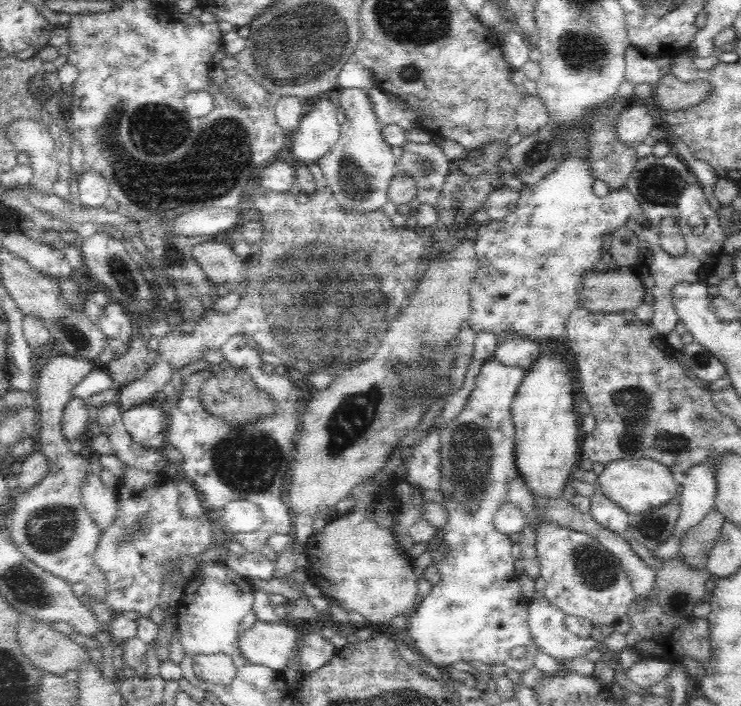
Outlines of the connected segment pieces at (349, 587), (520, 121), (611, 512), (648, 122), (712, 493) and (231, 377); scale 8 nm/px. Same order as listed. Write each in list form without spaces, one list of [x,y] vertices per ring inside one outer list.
[[[391,476],[370,504],[357,501],[352,511],[341,517],[329,519],[329,523],[307,541],[305,555],[309,580],[320,589],[322,596],[334,598],[340,608],[347,612],[358,612],[371,627],[386,625],[395,616],[410,616],[419,607],[418,578],[412,569],[412,556],[406,555],[394,537],[394,516],[401,504],[397,502],[396,485],[401,480]]]
[[[527,95],[520,101],[515,115],[515,124],[522,139],[542,130],[549,121],[546,105],[537,95]]]
[[[597,489],[589,500],[591,503],[589,514],[597,524],[618,535],[624,535],[629,530],[628,516],[625,510],[612,503],[612,500],[606,498],[602,491]]]
[[[628,106],[620,114],[616,137],[624,144],[636,147],[651,134],[659,119],[659,114],[655,110],[650,111],[646,106]]]
[[[706,462],[698,466],[694,466],[691,470],[686,472],[686,480],[683,482],[682,494],[679,496],[680,500],[680,515],[678,523],[674,528],[673,534],[662,542],[656,550],[652,550],[655,558],[659,558],[662,564],[676,558],[680,550],[684,536],[702,523],[702,520],[712,512],[716,494],[718,494],[718,481],[716,481],[716,471],[710,463]]]
[[[233,367],[222,368],[204,382],[200,391],[200,402],[210,414],[225,420],[228,424],[246,424],[276,412],[276,401],[270,395],[258,390],[248,371]]]

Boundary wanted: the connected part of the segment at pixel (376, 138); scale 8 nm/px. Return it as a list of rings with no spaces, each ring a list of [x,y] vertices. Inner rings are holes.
[[[339,88],[340,109],[346,115],[346,122],[340,123],[340,136],[332,146],[331,151],[320,157],[319,165],[323,175],[334,193],[334,198],[340,203],[342,209],[348,211],[375,211],[380,210],[383,204],[388,201],[388,188],[395,174],[397,158],[392,153],[392,147],[382,137],[381,125],[377,122],[372,99],[368,97],[368,91],[363,88]]]

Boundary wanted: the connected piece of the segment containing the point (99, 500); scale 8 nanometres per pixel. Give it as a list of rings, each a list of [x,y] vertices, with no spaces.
[[[88,474],[81,489],[81,500],[101,532],[114,524],[118,514],[118,500],[104,485],[99,474]]]

